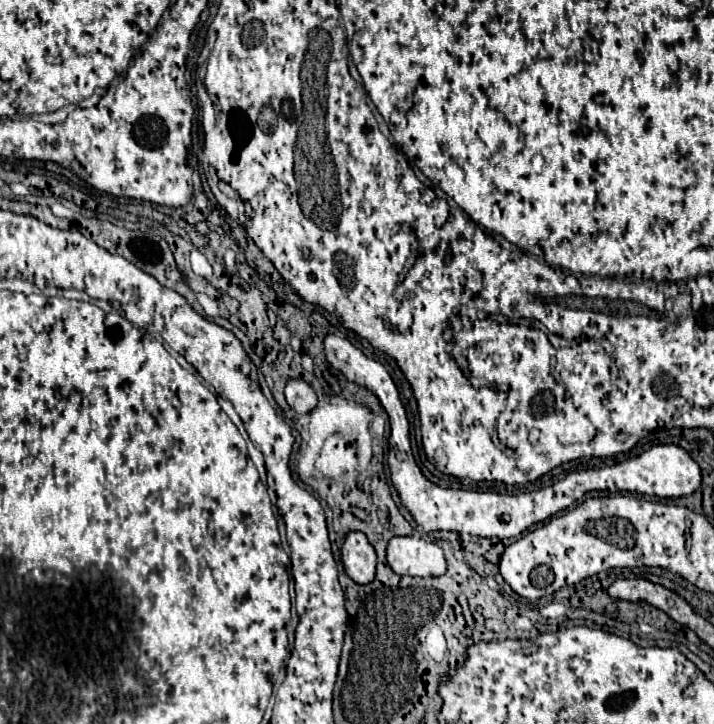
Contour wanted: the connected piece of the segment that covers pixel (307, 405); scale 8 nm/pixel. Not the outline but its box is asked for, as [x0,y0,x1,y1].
[285,380,317,412]

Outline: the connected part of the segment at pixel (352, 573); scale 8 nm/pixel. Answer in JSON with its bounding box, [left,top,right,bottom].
[341,532,377,584]

